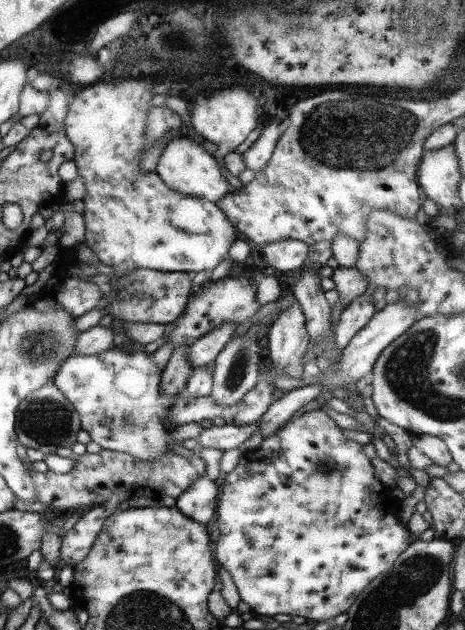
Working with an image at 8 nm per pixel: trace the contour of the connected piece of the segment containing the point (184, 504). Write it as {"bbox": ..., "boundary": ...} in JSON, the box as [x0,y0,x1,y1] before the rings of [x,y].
{"bbox":[175,474,218,525],"boundary":[[[204,474],[198,476],[192,486],[188,486],[188,489],[178,496],[175,506],[184,517],[206,525],[216,511],[216,496],[218,490],[215,482]]]}

